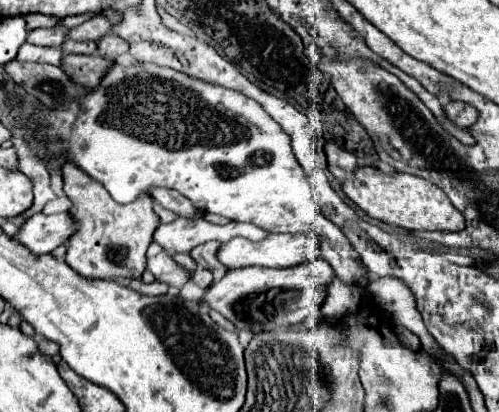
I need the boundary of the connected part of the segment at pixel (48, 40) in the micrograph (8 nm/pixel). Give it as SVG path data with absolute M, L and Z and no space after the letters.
M57 26L57 28L37 28L37 30L31 30L27 40L31 44L37 44L37 46L61 46L65 36L67 36L69 28L67 26Z

